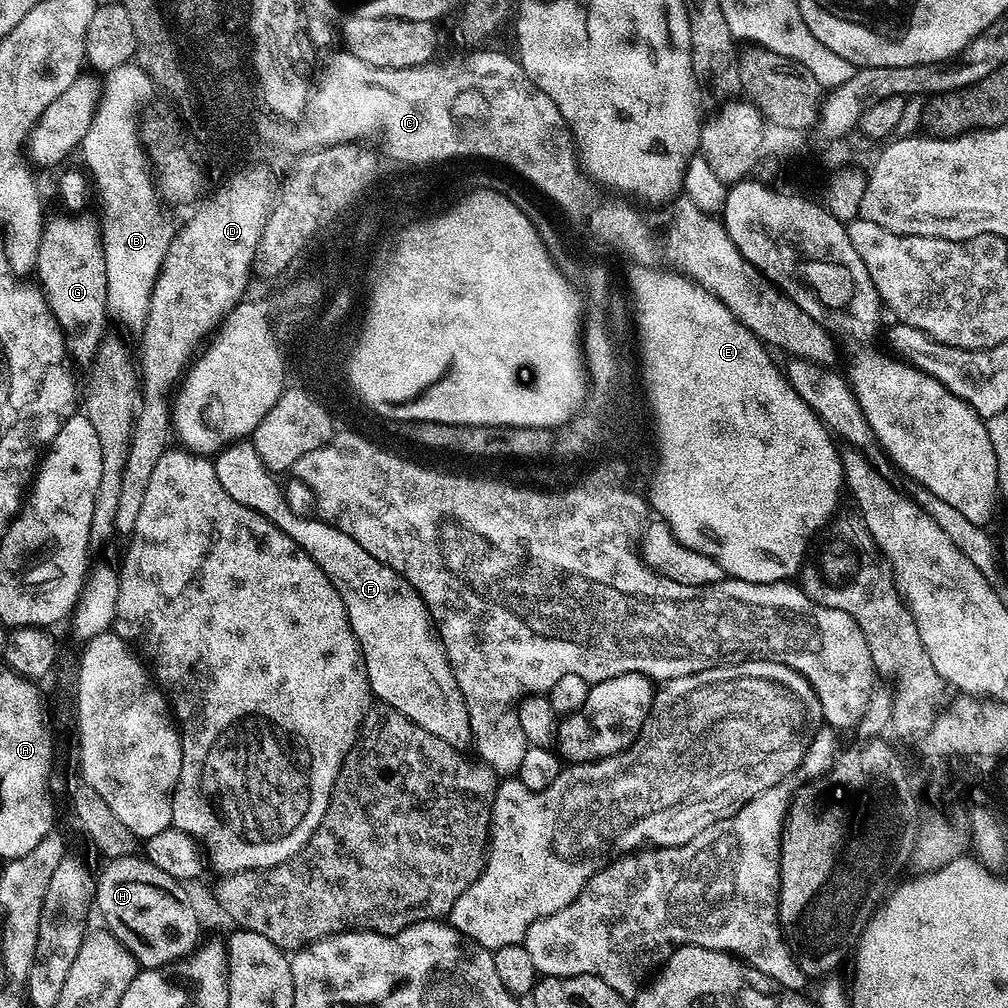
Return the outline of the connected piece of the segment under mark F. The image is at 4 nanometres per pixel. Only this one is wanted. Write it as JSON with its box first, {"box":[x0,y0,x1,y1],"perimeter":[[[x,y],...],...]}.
{"box":[215,442,472,750],"perimeter":[[[232,442],[215,453],[218,482],[234,502],[250,506],[262,518],[274,522],[330,578],[346,606],[350,626],[364,655],[364,665],[373,697],[394,710],[406,714],[410,722],[430,730],[442,742],[464,750],[472,744],[472,727],[462,690],[448,665],[448,655],[434,631],[432,615],[422,602],[418,590],[406,582],[390,566],[378,562],[374,554],[366,554],[354,538],[338,530],[326,520],[307,520],[284,501],[284,492],[275,475],[269,472],[251,442]]]}

